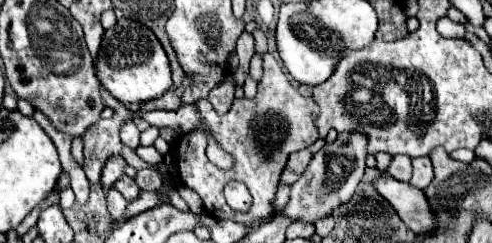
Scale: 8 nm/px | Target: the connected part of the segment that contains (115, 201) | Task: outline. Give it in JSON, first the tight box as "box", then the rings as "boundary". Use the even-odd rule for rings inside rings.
{"box":[107,189,127,225],"boundary":[[[109,189],[107,193],[107,207],[109,207],[109,213],[113,217],[113,221],[117,221],[117,225],[125,223],[125,209],[127,209],[127,201],[123,199],[123,195],[117,191],[117,189]]]}

